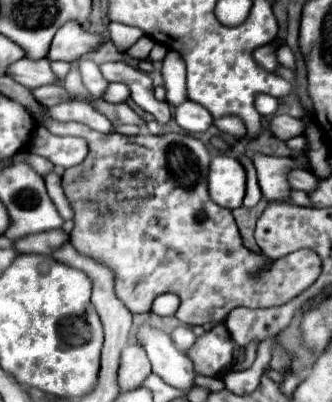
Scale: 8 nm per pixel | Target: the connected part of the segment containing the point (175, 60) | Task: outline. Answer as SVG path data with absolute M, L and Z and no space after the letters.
M168 51L162 61L162 77L166 89L166 101L170 105L180 105L186 101L186 65L176 51Z

